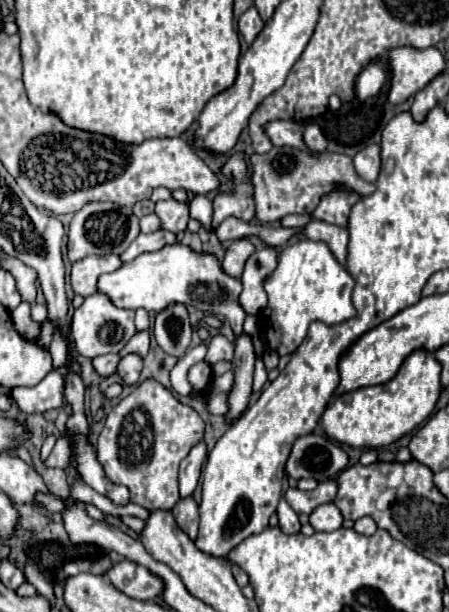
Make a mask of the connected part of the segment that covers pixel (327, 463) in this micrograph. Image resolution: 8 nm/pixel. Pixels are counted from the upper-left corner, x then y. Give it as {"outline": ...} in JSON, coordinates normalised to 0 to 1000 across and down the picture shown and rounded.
{"outline":[[[690,708],[659,717],[637,757],[637,773],[655,783],[695,779],[704,786],[735,786],[748,783],[766,763],[775,763],[771,737],[739,717]]]}

